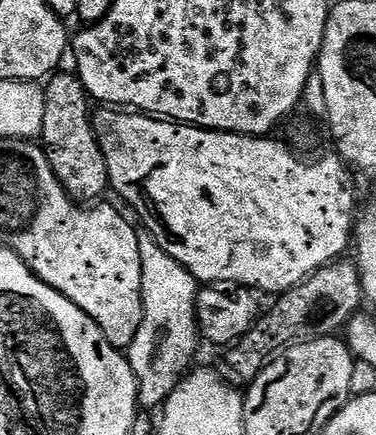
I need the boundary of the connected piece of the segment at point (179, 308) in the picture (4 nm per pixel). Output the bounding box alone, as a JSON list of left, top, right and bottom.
[126,233,202,410]

